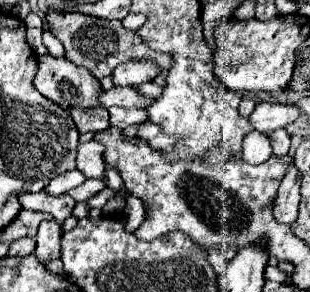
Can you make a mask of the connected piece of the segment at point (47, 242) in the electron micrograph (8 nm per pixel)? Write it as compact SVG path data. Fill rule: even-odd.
M43 220L39 224L35 254L41 262L49 262L61 256L61 236L63 236L63 228L59 222Z

